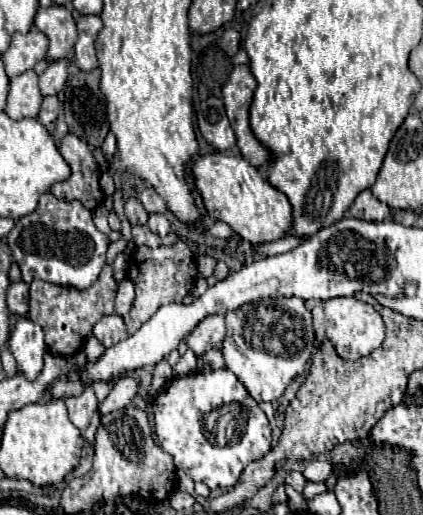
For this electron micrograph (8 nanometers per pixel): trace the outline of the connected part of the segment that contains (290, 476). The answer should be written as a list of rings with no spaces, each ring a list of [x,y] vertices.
[[[289,471],[287,473],[287,477],[285,477],[285,483],[287,485],[291,485],[295,491],[299,491],[299,493],[303,493],[303,487],[305,487],[305,477],[299,473],[299,471]]]

